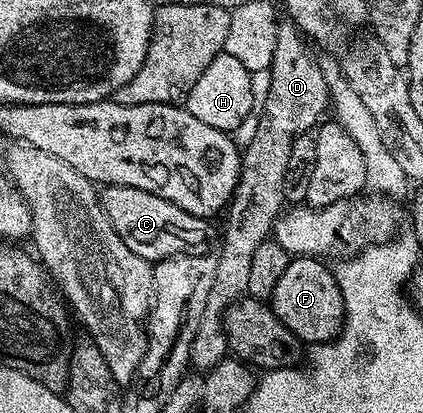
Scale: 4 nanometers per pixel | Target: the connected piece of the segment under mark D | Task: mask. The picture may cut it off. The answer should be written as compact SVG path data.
M280 23L274 57L268 70L270 87L264 109L247 147L243 148L240 180L223 216L224 244L216 255L218 269L214 285L206 307L202 309L198 329L191 336L192 363L196 366L193 368L200 373L212 370L229 354L228 338L224 332L224 310L247 292L254 249L269 238L276 220L285 210L284 182L293 141L317 126L316 121L330 103L329 80L326 81L321 67L305 44L305 38L294 23Z

